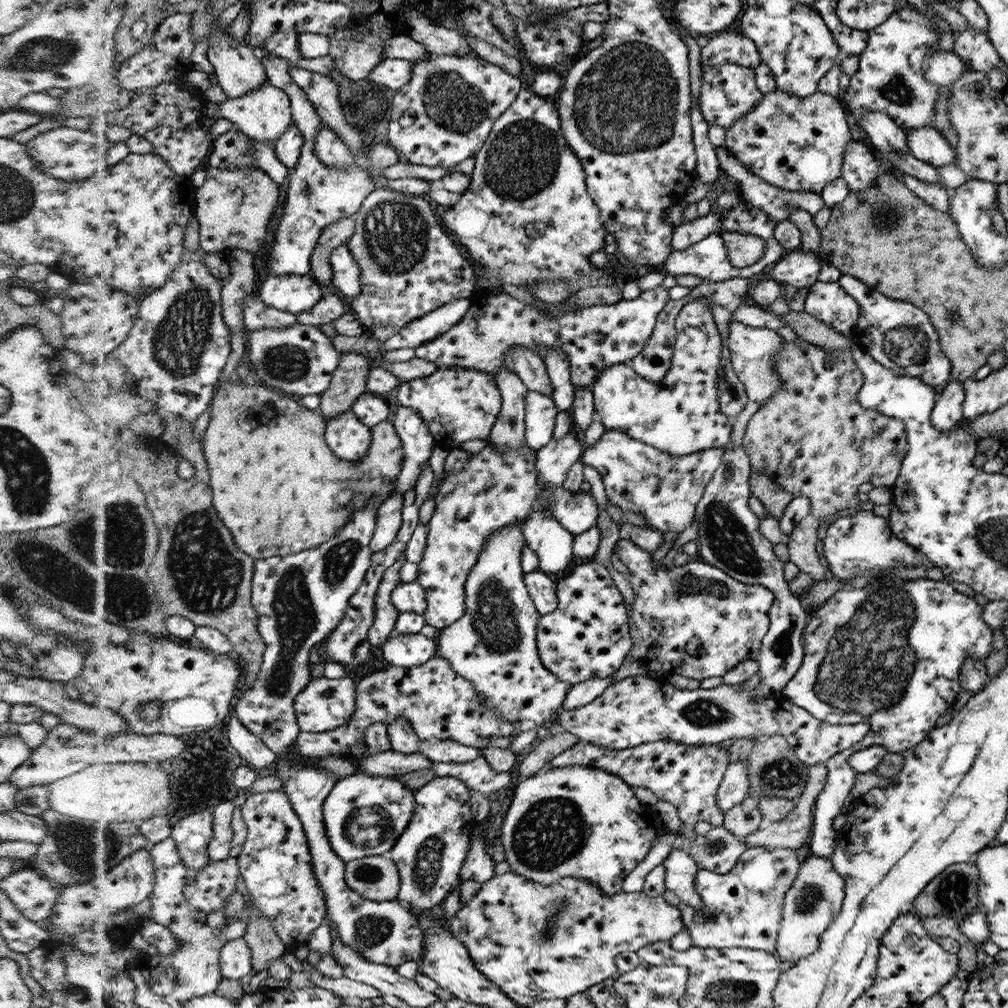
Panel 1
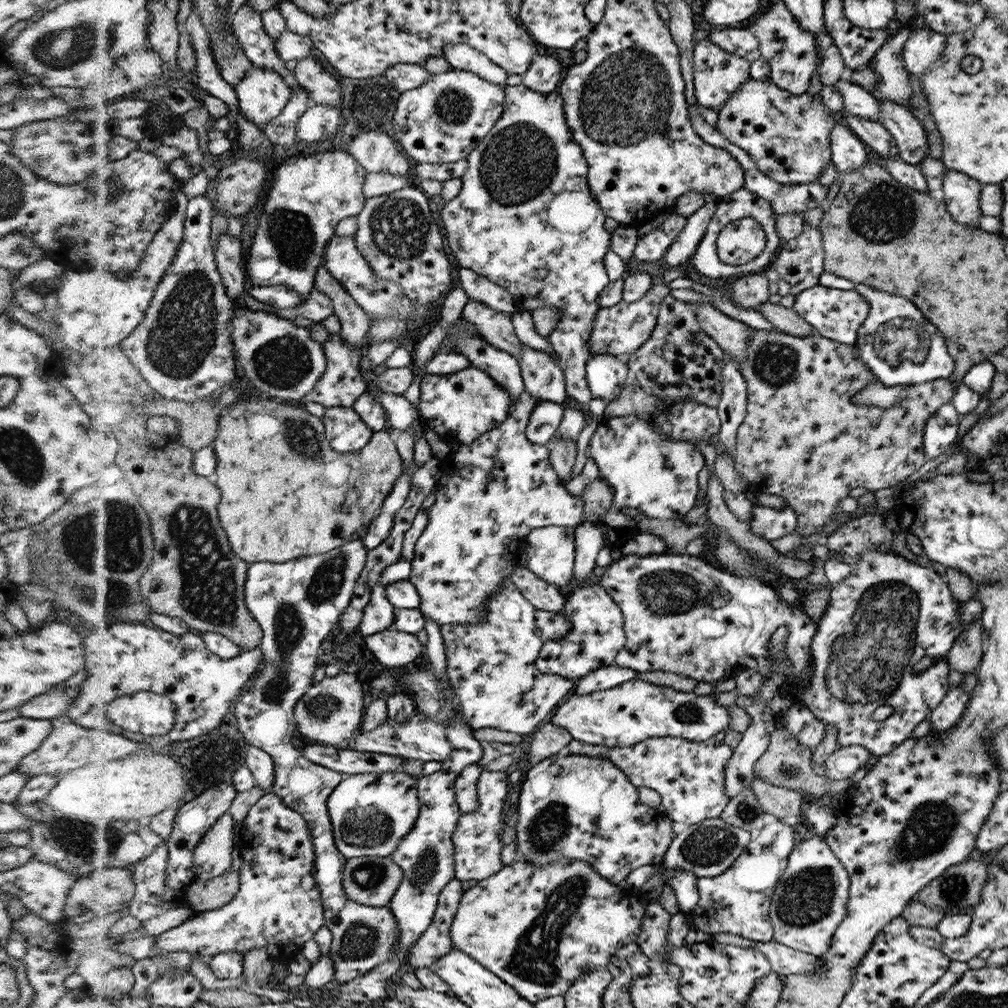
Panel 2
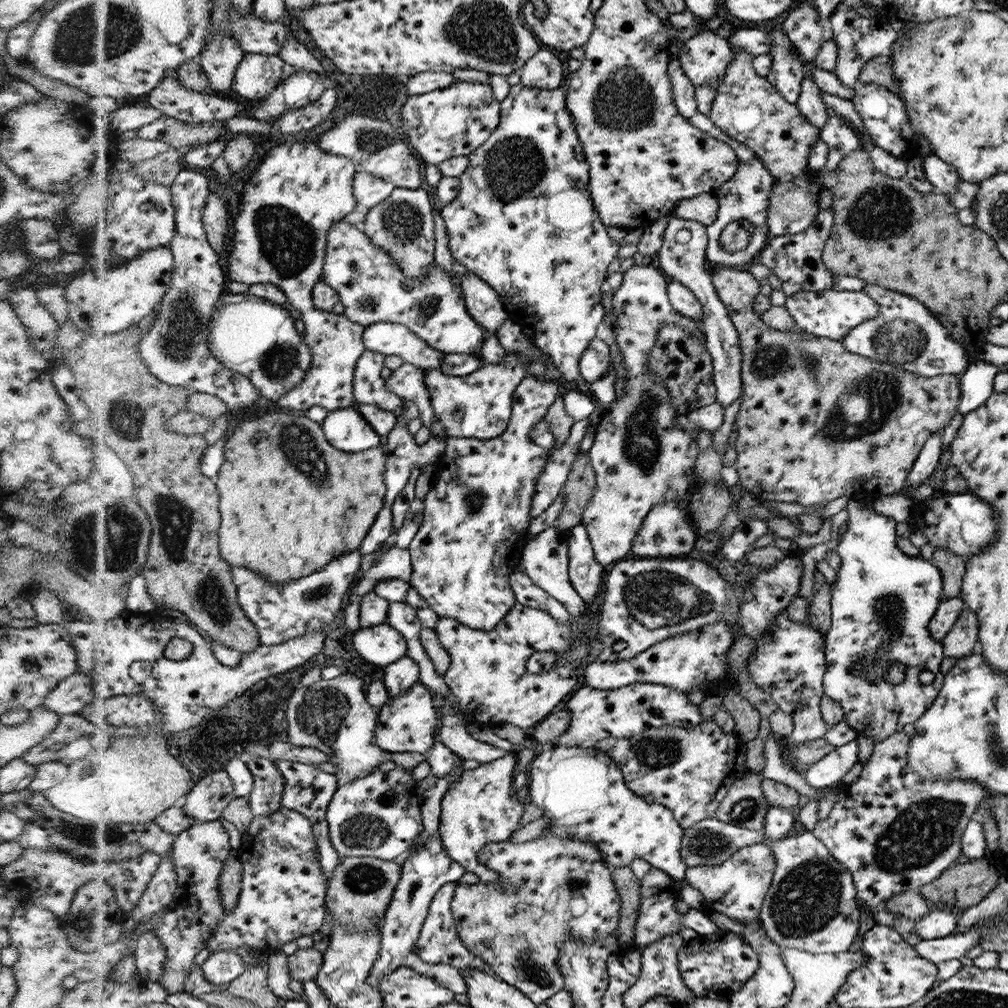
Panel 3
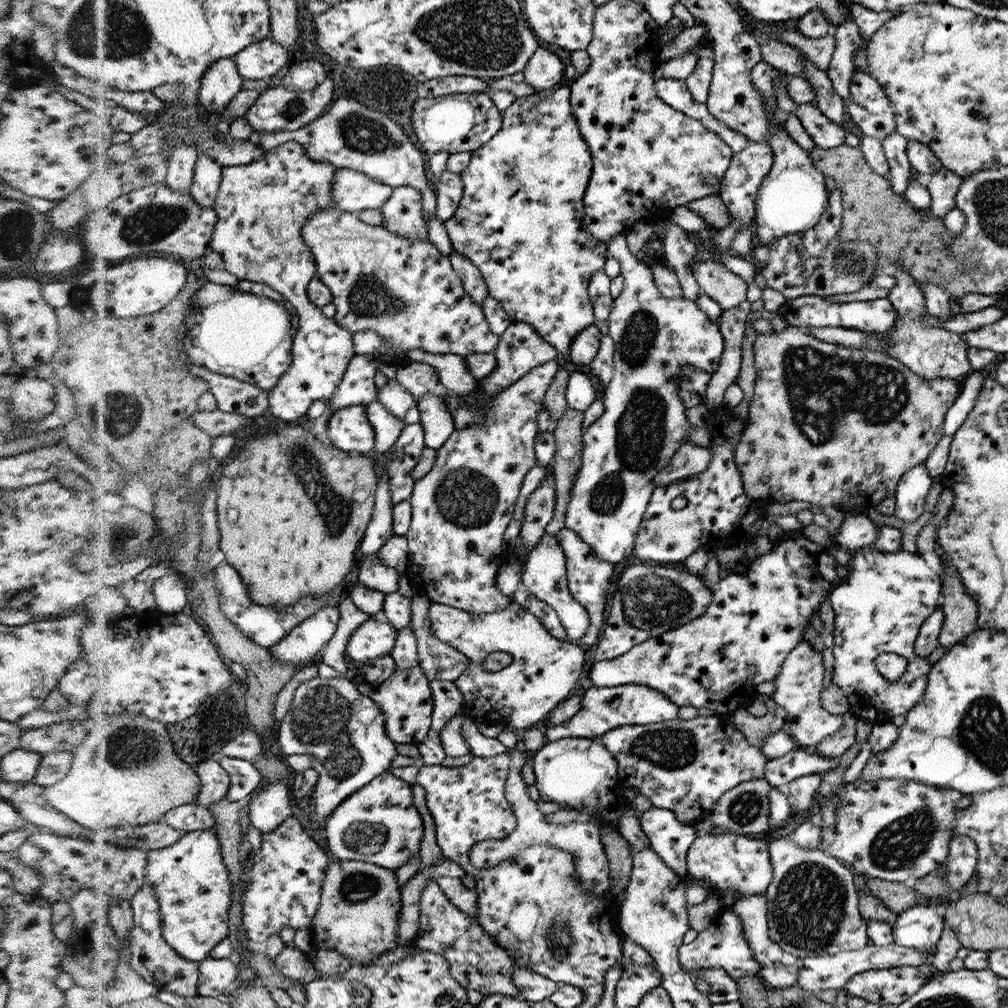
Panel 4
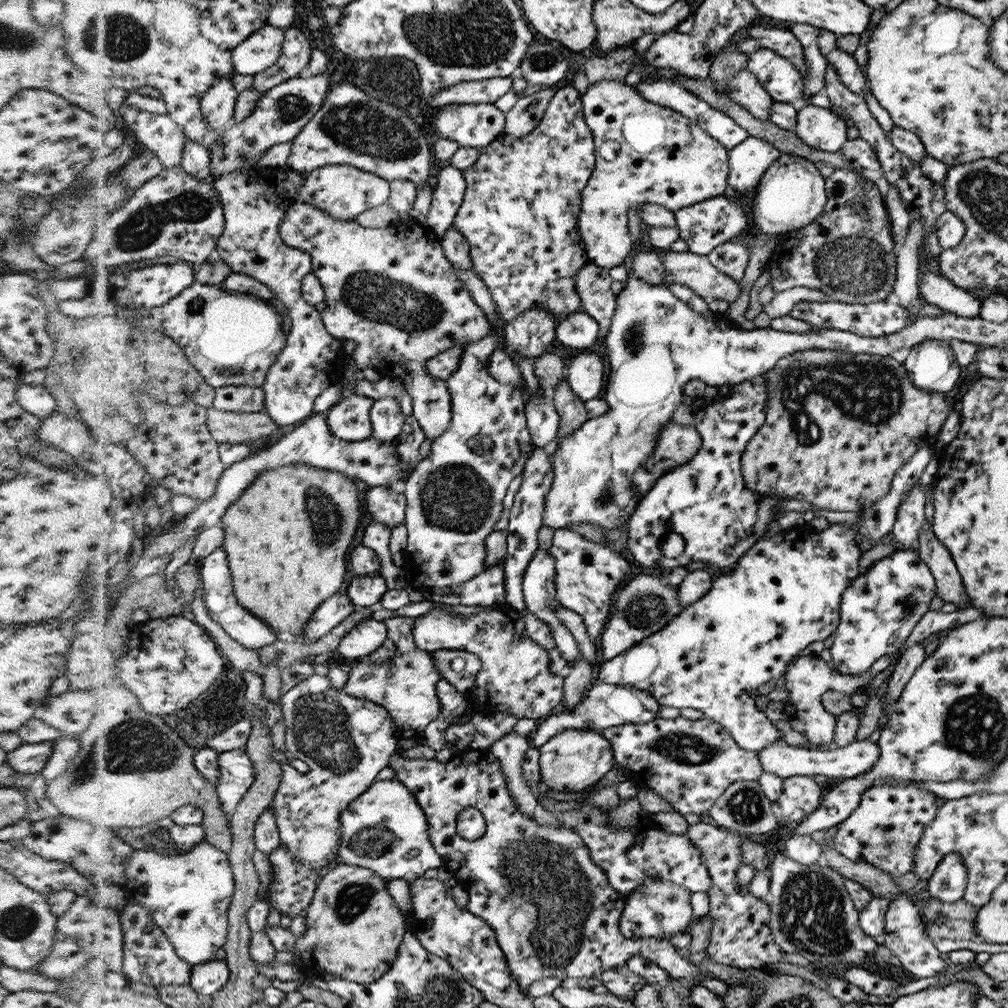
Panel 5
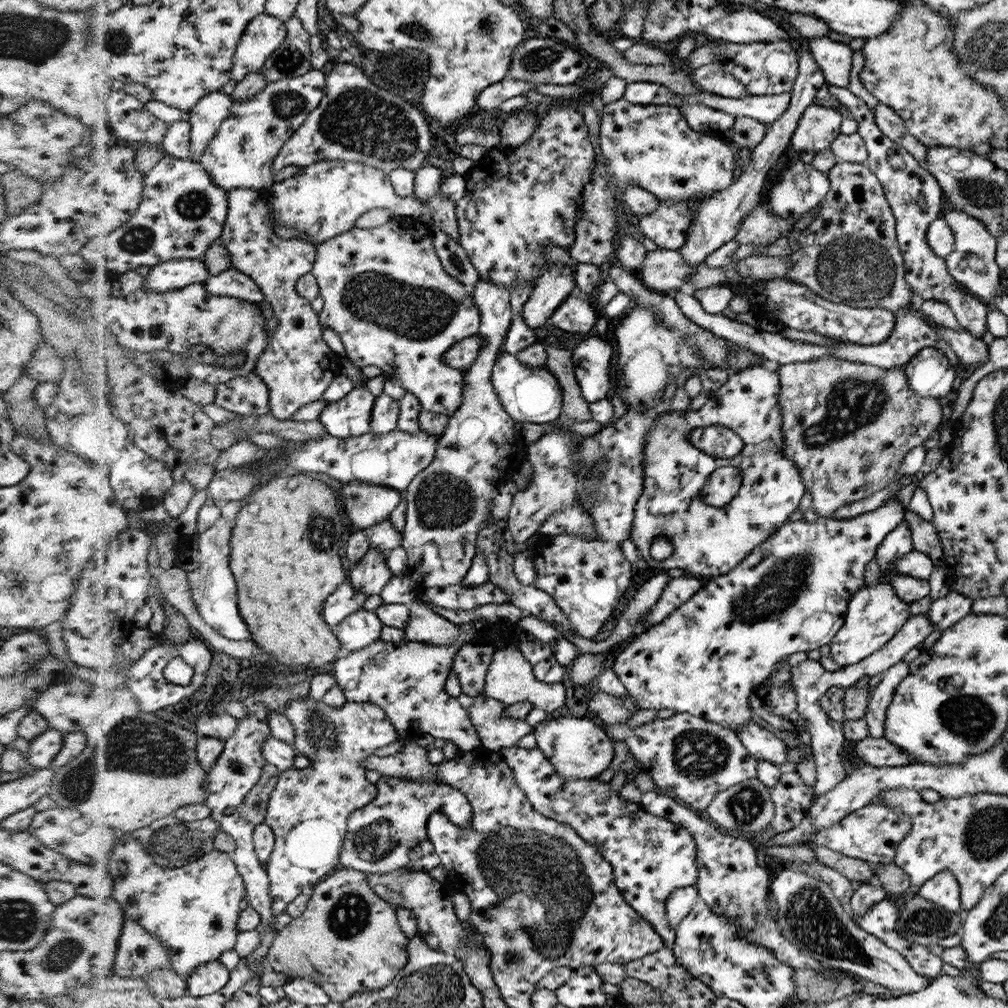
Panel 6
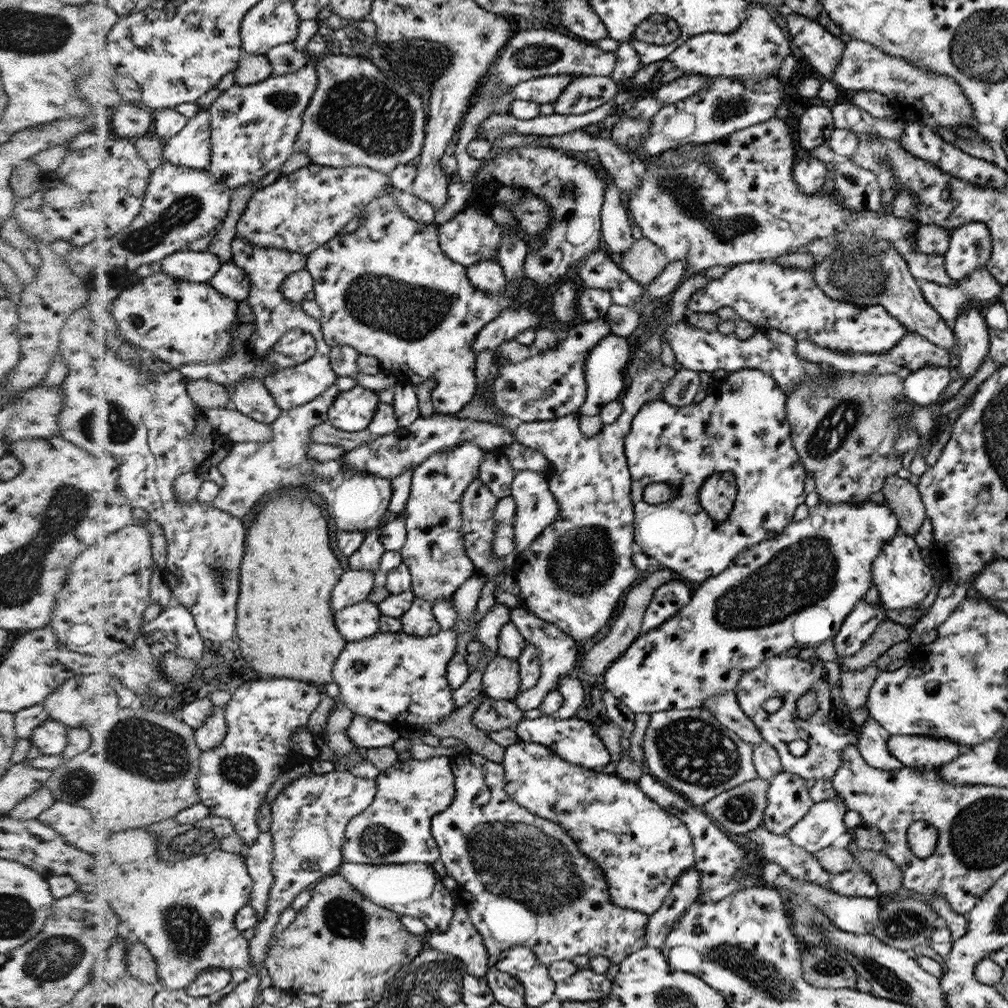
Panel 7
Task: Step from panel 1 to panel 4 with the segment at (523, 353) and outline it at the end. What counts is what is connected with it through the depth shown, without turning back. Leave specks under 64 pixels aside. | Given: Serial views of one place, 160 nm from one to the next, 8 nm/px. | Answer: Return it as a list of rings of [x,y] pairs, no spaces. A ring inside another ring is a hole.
[[[455,250],[452,251],[452,254],[448,254],[447,256],[451,259],[451,265],[462,279],[463,286],[467,293],[483,308],[483,302],[486,300],[486,297],[489,296],[483,274],[470,260],[458,254]]]

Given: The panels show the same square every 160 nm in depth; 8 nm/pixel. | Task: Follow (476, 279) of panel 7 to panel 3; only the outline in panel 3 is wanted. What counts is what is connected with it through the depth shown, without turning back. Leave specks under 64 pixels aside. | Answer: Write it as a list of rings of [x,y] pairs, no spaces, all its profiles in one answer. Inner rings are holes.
[[[378,322],[364,327],[363,342],[366,351],[385,356],[399,356],[404,363],[422,370],[440,370],[444,354],[416,338],[406,326],[392,322]],[[526,376],[512,393],[514,408],[510,424],[499,437],[488,441],[445,438],[447,448],[437,463],[433,485],[423,499],[423,525],[408,548],[412,567],[409,584],[439,617],[454,618],[476,630],[488,631],[515,607],[518,600],[515,599],[515,591],[510,590],[508,576],[494,576],[494,568],[510,568],[504,570],[504,574],[508,574],[512,572],[512,564],[520,565],[518,554],[522,554],[527,544],[528,528],[534,519],[531,517],[532,497],[537,480],[550,458],[544,447],[530,439],[530,428],[546,417],[548,409],[559,396],[558,387],[558,381]]]

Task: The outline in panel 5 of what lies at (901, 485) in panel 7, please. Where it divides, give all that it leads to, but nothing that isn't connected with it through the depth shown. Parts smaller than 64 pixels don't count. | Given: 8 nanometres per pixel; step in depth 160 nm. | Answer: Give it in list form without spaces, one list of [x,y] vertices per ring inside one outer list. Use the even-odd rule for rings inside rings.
[[[921,532],[918,538],[920,558],[930,567],[935,575],[935,590],[943,603],[956,605],[958,610],[970,608],[968,593],[964,588],[961,574],[948,549],[937,536]]]

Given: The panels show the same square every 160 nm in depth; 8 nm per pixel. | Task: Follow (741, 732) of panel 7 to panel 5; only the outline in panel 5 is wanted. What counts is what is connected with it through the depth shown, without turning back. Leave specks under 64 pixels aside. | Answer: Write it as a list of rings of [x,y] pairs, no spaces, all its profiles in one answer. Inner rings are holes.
[[[855,739],[852,744],[844,747],[810,747],[808,749],[787,745],[784,741],[777,741],[757,753],[763,765],[763,772],[775,774],[783,779],[794,775],[812,777],[815,774],[851,779],[872,769],[881,756],[881,749],[878,743],[873,743],[869,739],[864,741]]]

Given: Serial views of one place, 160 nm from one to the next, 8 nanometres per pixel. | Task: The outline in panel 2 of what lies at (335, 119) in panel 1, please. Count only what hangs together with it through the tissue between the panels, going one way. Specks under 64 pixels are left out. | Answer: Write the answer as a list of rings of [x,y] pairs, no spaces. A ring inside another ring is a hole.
[[[315,57],[298,60],[296,76],[301,86],[309,90],[315,104],[342,106],[342,84]]]

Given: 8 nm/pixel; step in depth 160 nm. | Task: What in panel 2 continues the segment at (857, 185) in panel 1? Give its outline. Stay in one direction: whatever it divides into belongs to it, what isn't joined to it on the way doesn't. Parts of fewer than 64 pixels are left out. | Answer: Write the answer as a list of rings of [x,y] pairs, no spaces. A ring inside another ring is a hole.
[[[847,123],[835,126],[831,133],[831,162],[841,172],[848,173],[862,168],[868,161],[867,145]]]

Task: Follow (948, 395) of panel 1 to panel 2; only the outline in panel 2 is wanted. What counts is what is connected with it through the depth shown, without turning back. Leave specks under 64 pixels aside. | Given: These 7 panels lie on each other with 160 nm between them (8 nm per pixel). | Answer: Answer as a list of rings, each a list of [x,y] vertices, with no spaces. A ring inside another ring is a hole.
[[[950,402],[928,420],[923,434],[927,461],[940,457],[955,442],[960,428],[960,415],[953,402]]]

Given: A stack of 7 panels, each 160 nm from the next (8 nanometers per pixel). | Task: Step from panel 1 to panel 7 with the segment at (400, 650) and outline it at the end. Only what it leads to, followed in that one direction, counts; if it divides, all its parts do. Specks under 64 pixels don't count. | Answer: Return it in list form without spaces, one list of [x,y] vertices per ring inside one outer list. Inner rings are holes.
[[[364,600],[337,612],[335,621],[347,642],[352,642],[378,633],[381,615],[379,604]]]

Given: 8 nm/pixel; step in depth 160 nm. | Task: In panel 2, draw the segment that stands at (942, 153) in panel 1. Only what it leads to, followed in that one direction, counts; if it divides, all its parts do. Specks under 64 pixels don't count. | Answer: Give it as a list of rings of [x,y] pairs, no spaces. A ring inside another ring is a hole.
[[[879,100],[881,125],[898,145],[901,160],[918,165],[929,156],[928,138],[910,109],[898,102]]]

